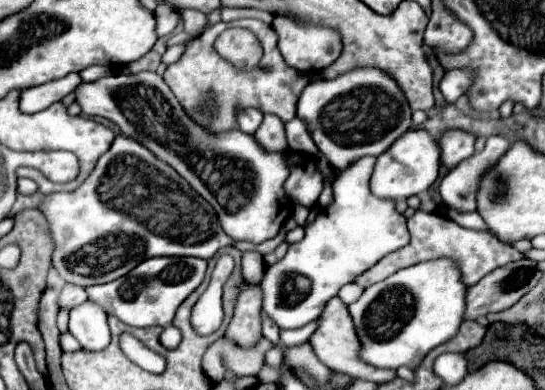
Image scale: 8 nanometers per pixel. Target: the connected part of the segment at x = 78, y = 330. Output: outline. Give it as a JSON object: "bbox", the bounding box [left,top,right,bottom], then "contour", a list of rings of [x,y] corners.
{"bbox":[69,300,111,350],"contour":[[[89,300],[69,312],[69,332],[87,350],[103,350],[111,342],[107,314]]]}

